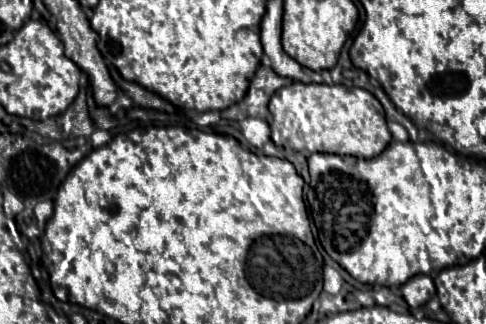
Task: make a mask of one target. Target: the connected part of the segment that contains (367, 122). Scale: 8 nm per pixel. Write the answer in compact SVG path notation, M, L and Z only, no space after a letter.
M292 82L272 94L268 108L272 114L272 142L284 148L290 146L302 154L338 152L370 158L378 156L378 152L382 152L382 148L392 142L382 104L374 98L374 94L362 88Z

